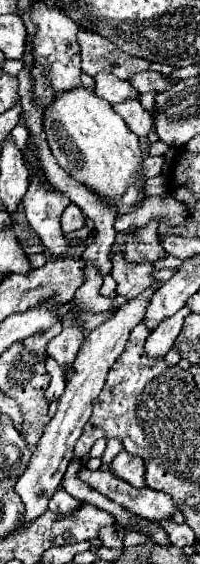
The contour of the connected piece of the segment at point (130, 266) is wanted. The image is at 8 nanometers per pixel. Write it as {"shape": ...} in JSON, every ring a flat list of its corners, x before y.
{"shape":[[115,253,113,259,113,269,111,275,117,281,117,295,127,297,127,301,135,299,141,291,153,287,159,287,159,281,153,277,153,265,149,263,127,263,123,259,123,253]]}

